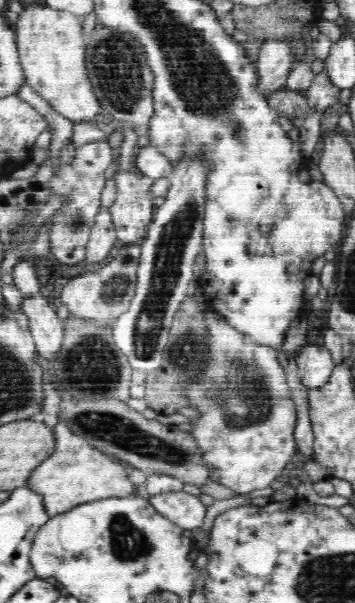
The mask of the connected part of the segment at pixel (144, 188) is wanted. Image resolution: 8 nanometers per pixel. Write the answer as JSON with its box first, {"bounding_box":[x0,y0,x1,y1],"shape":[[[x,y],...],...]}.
{"bounding_box":[109,165,157,244],"shape":[[[135,165],[128,170],[118,171],[113,178],[116,183],[116,198],[109,210],[117,237],[125,244],[139,243],[147,235],[149,225],[153,221],[154,211],[157,208],[153,203],[154,195],[153,190],[151,190],[153,178],[142,174]]]}

